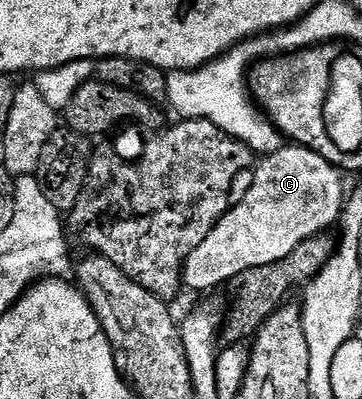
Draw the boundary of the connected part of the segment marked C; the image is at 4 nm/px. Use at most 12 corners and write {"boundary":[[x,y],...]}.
{"boundary":[[284,145],[186,259],[210,293],[331,230],[343,172]]}

